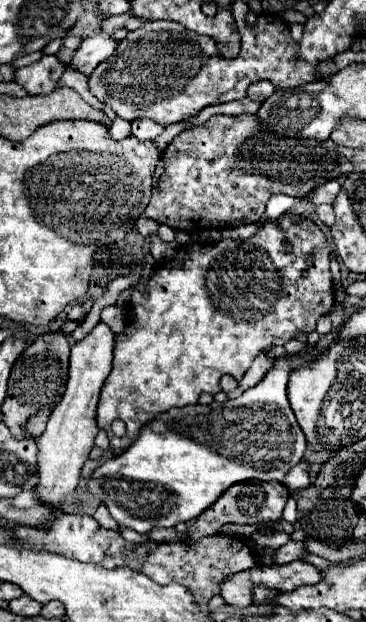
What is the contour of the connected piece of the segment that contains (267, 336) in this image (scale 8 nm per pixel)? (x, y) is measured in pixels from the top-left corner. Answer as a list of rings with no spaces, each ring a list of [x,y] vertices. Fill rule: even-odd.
[[[286,215],[278,219],[278,223],[264,221],[262,229],[246,241],[222,239],[210,245],[192,243],[182,247],[168,265],[160,265],[144,291],[134,291],[130,295],[130,319],[124,331],[116,335],[112,373],[102,387],[98,401],[96,423],[108,433],[116,449],[132,445],[140,427],[152,423],[156,415],[172,407],[194,405],[202,393],[216,395],[220,391],[222,375],[232,375],[240,381],[260,351],[284,345],[286,341],[296,339],[298,333],[308,335],[314,331],[316,321],[334,307],[334,283],[328,259],[331,249],[330,241],[313,221]],[[290,239],[294,239],[294,245],[286,249]],[[114,419],[126,423],[124,437],[114,439],[110,431]]]

